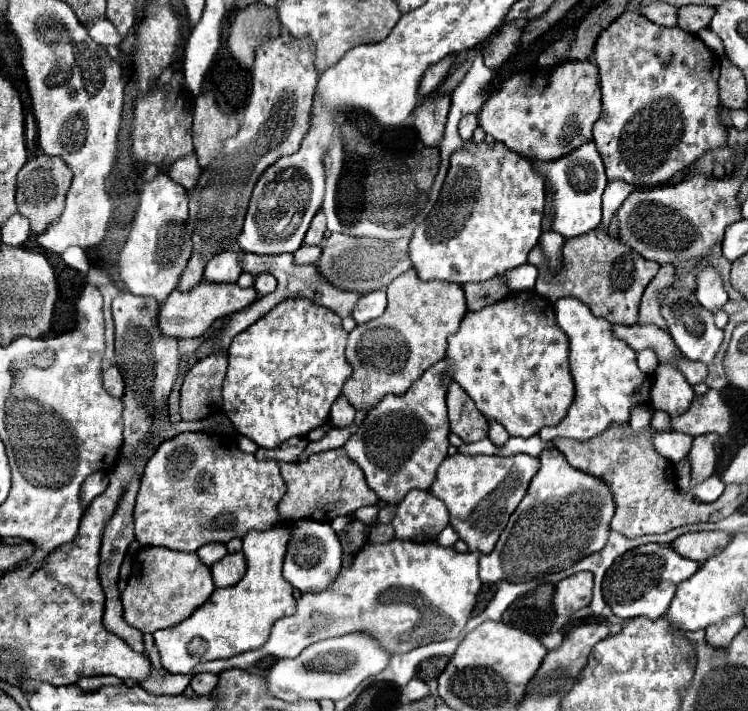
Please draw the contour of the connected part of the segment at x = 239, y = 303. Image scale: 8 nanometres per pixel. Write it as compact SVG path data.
M201 281L197 283L197 287L189 289L189 291L179 291L175 289L165 303L161 303L159 309L159 329L169 335L169 337L177 337L177 339L189 339L189 337L201 337L213 321L223 319L231 313L237 313L241 309L245 309L247 305L251 305L257 299L257 293L251 289L241 289L237 283L211 283L211 281Z

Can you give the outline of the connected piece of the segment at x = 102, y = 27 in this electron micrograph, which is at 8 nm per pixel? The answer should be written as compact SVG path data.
M97 19L91 27L89 27L89 35L95 39L95 43L109 47L109 45L119 45L121 43L121 35L117 33L117 29L113 27L113 23L109 23L107 19Z

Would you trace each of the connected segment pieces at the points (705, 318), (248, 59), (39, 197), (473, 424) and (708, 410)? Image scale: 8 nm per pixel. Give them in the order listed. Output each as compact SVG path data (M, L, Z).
M669 287L661 301L661 315L667 321L667 329L675 341L675 345L681 349L681 353L687 359L701 361L705 365L713 363L713 357L723 341L723 331L715 327L713 313L707 311L703 305L699 305L695 291L691 291L689 287Z
M263 3L247 5L237 11L233 25L229 29L227 45L233 57L243 65L253 65L255 49L269 37L277 37L281 33L281 23L277 19L277 9L267 7Z
M37 155L21 167L17 175L17 207L19 213L29 219L33 235L45 231L45 227L49 227L49 223L53 223L57 215L61 215L69 185L71 185L71 171L61 157Z
M447 383L447 409L451 431L459 435L465 443L481 441L489 435L487 417L475 407L475 403L467 397L467 393L459 387L459 383Z
M709 389L705 395L701 397L695 397L693 403L689 405L689 409L683 413L683 415L675 415L671 417L671 429L705 429L705 433L719 433L719 435L725 435L731 427L731 411L729 407L725 405L725 401L721 399L719 391L715 389Z

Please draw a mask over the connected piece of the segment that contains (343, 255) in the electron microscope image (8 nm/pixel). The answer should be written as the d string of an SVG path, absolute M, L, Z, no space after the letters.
M333 233L323 247L323 253L317 261L319 271L331 281L335 287L345 291L375 291L385 289L397 275L411 269L407 255L409 239L399 239L393 243L377 241L377 239L357 239L343 233Z

